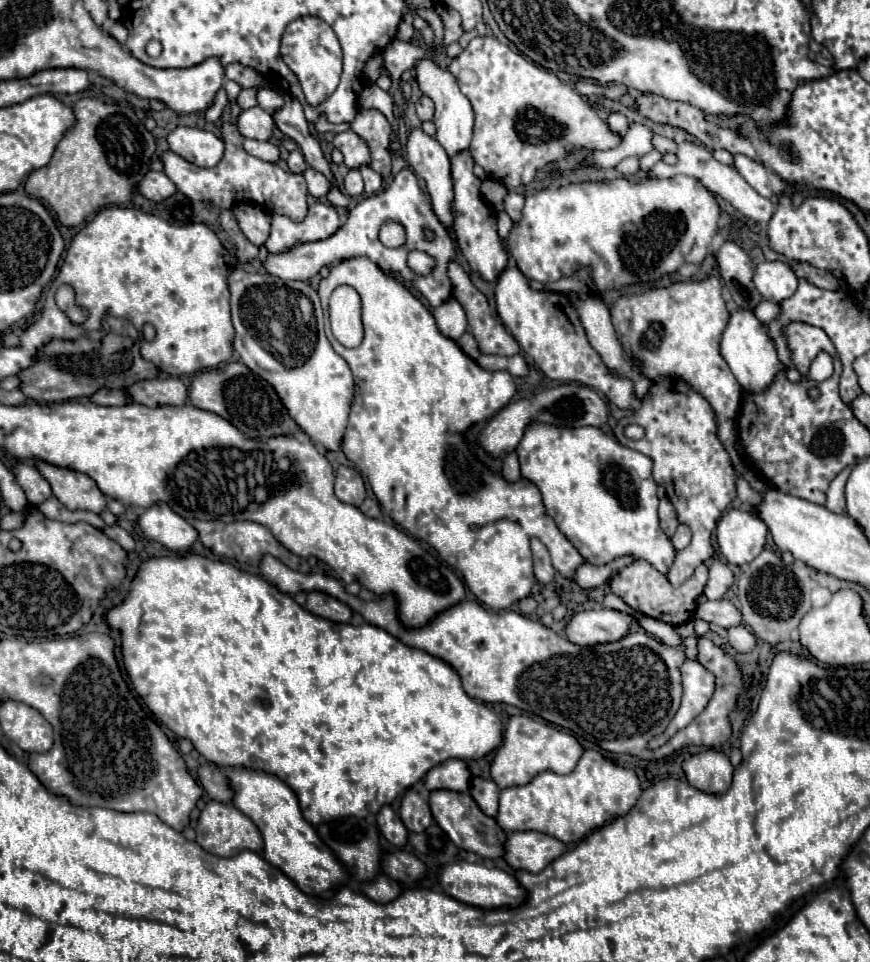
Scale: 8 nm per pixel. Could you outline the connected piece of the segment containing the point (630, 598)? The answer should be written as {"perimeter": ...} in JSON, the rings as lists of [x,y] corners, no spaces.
{"perimeter":[[[636,560],[634,564],[626,566],[616,576],[610,578],[610,590],[612,590],[612,594],[622,598],[636,612],[650,616],[650,618],[656,618],[656,620],[662,620],[670,626],[678,626],[678,624],[688,622],[694,616],[696,600],[702,596],[706,582],[708,582],[708,566],[706,564],[700,564],[696,568],[694,576],[688,582],[684,582],[680,588],[672,588],[666,582],[666,576],[660,574],[650,562]]]}

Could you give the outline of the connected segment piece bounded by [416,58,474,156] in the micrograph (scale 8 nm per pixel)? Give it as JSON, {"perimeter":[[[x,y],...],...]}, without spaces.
{"perimeter":[[[422,58],[416,64],[416,82],[422,94],[432,98],[432,102],[436,104],[436,112],[434,112],[434,124],[438,128],[436,140],[444,146],[448,156],[454,156],[456,152],[468,148],[472,140],[474,110],[472,110],[470,100],[466,100],[466,96],[460,92],[458,80],[454,80],[454,76],[444,66],[440,66],[434,58]]]}

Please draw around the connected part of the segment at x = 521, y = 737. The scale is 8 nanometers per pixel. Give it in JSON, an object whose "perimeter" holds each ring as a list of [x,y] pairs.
{"perimeter":[[[512,716],[504,732],[504,742],[496,750],[494,762],[490,766],[490,776],[500,790],[508,786],[522,786],[544,770],[552,770],[556,774],[572,772],[580,756],[582,746],[568,732],[562,732],[544,722],[536,722],[528,716]]]}

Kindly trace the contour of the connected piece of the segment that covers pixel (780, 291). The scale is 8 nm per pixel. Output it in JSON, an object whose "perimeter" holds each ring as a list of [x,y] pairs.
{"perimeter":[[[780,260],[758,264],[752,280],[760,296],[774,304],[790,298],[798,288],[798,278],[794,276],[790,264]]]}

